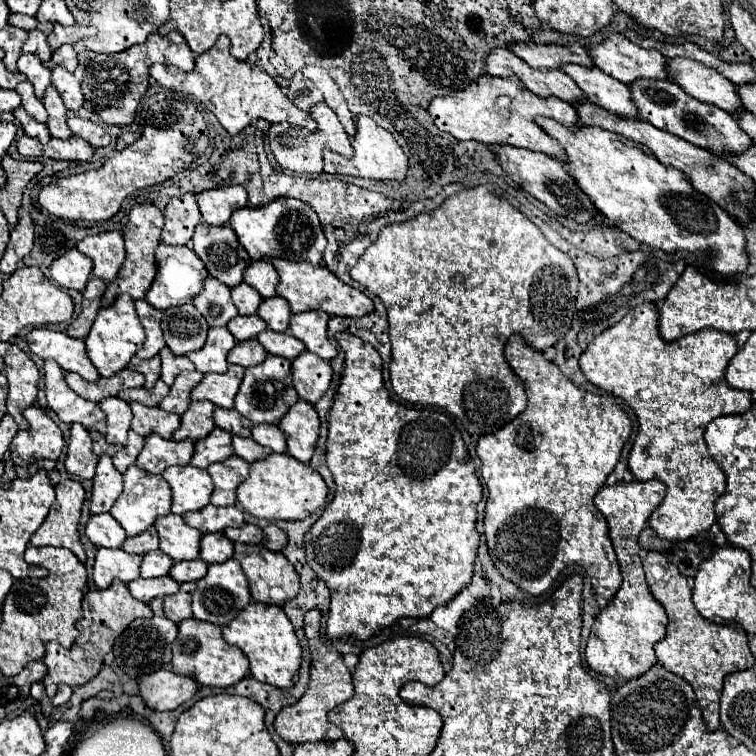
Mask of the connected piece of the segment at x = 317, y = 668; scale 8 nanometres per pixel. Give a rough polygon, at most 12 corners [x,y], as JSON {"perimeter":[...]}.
{"perimeter":[[321,611],[305,615],[311,683],[283,709],[275,731],[287,743],[335,741],[327,713],[353,697],[343,655],[321,633]]}

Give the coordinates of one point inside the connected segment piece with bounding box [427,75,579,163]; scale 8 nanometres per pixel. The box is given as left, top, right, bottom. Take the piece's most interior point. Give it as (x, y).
(494, 110)

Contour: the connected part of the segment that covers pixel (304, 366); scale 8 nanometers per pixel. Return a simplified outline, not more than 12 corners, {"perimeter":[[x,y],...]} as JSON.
{"perimeter":[[305,351],[291,361],[299,397],[315,405],[333,369]]}

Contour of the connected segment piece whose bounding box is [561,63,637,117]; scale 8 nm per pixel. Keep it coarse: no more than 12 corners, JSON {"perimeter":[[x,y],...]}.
{"perimeter":[[561,67],[585,97],[615,115],[637,117],[629,87],[599,67]]}

